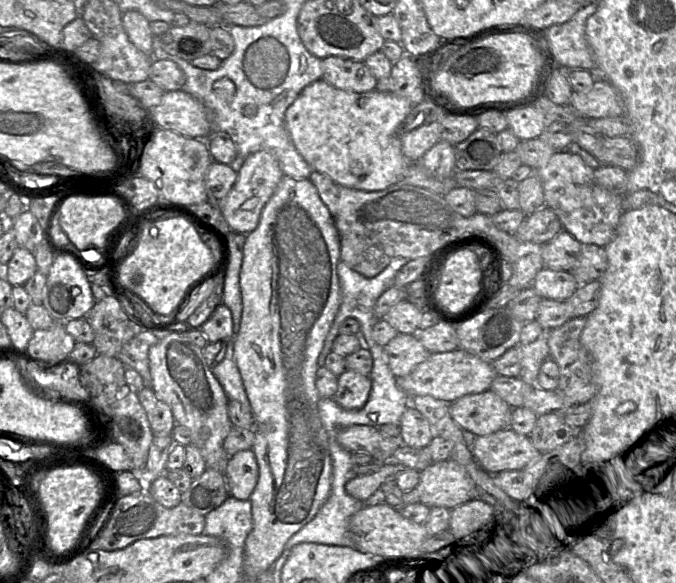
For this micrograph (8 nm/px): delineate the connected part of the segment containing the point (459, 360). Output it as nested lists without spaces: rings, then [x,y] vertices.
[[[457,348],[450,352],[430,354],[409,374],[398,378],[398,385],[409,396],[430,395],[444,402],[452,403],[464,395],[489,390],[496,375],[491,362],[486,362],[461,348]]]

